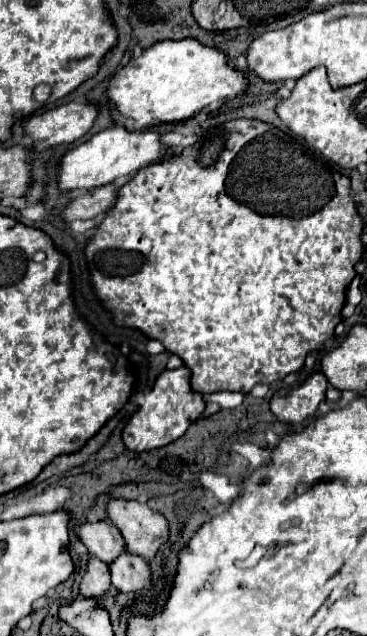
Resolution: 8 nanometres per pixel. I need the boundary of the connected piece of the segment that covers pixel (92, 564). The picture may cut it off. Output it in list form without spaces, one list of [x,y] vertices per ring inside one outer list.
[[[92,558],[86,566],[86,574],[82,576],[82,582],[78,586],[80,594],[84,598],[100,598],[110,588],[110,570],[108,564],[104,564],[98,558]]]

